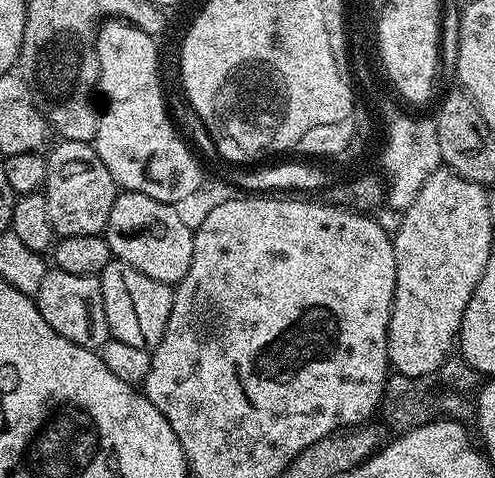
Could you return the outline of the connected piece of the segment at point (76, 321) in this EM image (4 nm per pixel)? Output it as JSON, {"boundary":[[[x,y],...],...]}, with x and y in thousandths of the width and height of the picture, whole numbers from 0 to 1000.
{"boundary":[[[107,559],[93,582],[85,582],[85,598],[77,598],[69,626],[85,665],[93,665],[125,707],[188,732],[220,711],[214,640],[206,640],[206,598],[196,579],[133,573],[123,561]]]}

